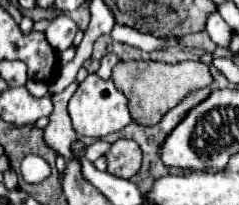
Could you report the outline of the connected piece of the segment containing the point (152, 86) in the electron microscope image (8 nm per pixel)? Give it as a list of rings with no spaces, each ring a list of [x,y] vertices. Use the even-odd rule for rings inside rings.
[[[118,61],[112,71],[112,81],[128,97],[132,119],[140,125],[156,125],[164,113],[176,107],[190,91],[210,85],[212,77],[208,65],[202,61],[182,61],[174,65],[160,61]]]

